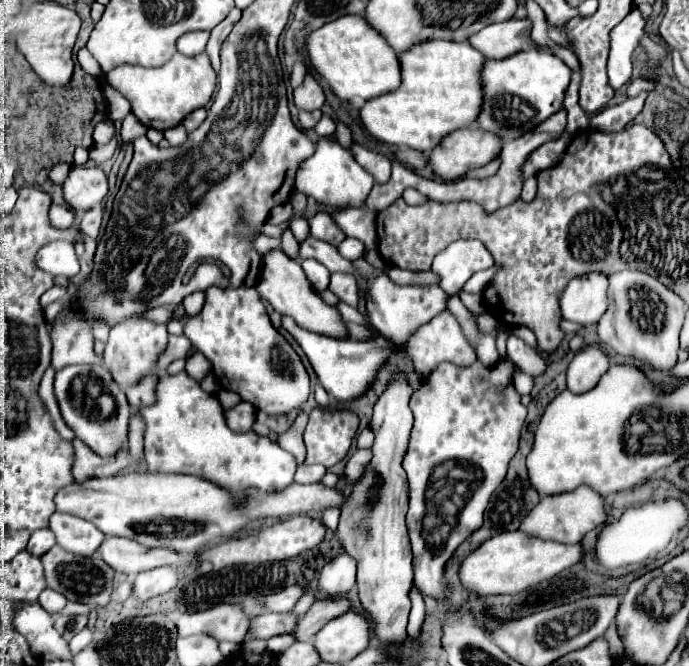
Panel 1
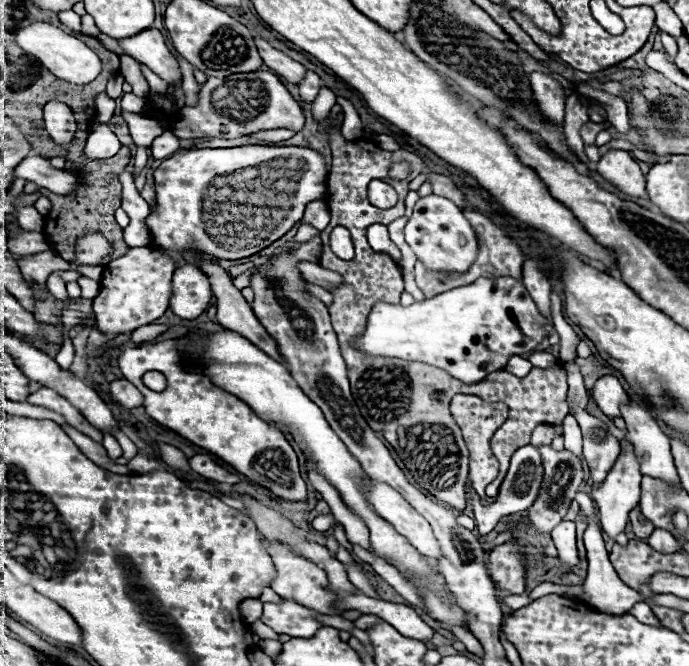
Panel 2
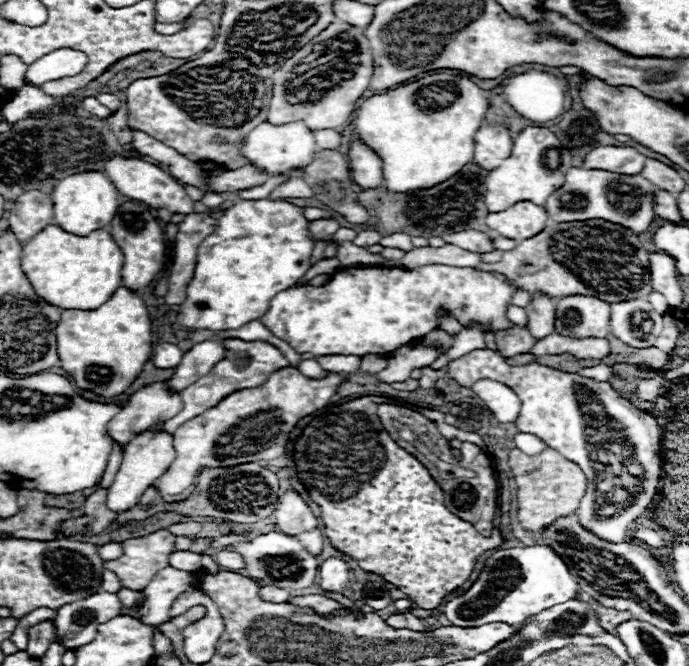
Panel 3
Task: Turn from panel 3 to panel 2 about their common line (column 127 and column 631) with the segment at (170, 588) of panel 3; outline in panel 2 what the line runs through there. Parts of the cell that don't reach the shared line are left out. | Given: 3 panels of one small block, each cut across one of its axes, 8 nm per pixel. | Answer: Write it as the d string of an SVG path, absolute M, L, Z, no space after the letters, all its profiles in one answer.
M638 602L638 604L634 604L634 606L632 606L632 610L630 610L630 614L632 614L632 616L636 616L636 620L640 620L642 624L662 626L662 624L660 624L660 620L656 620L656 616L652 614L650 606L648 606L648 604L644 604L644 602Z

